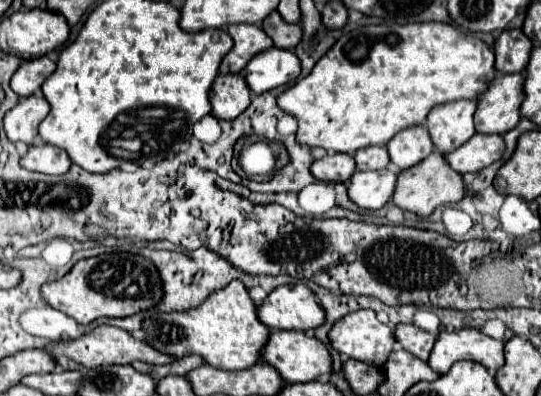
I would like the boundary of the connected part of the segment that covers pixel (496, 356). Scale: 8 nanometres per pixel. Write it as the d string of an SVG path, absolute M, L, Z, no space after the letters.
M460 329L452 333L440 333L428 365L444 375L454 361L476 361L490 371L498 371L504 365L504 341L492 339L478 329Z

